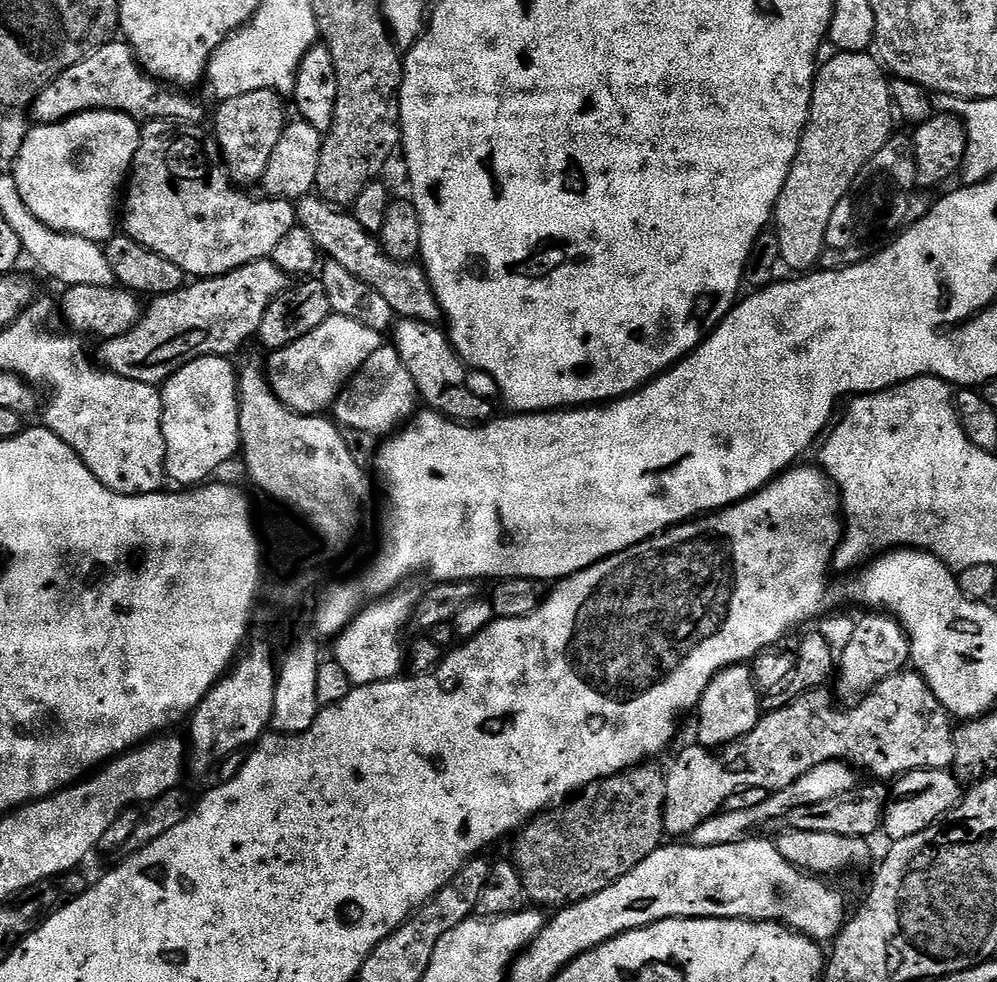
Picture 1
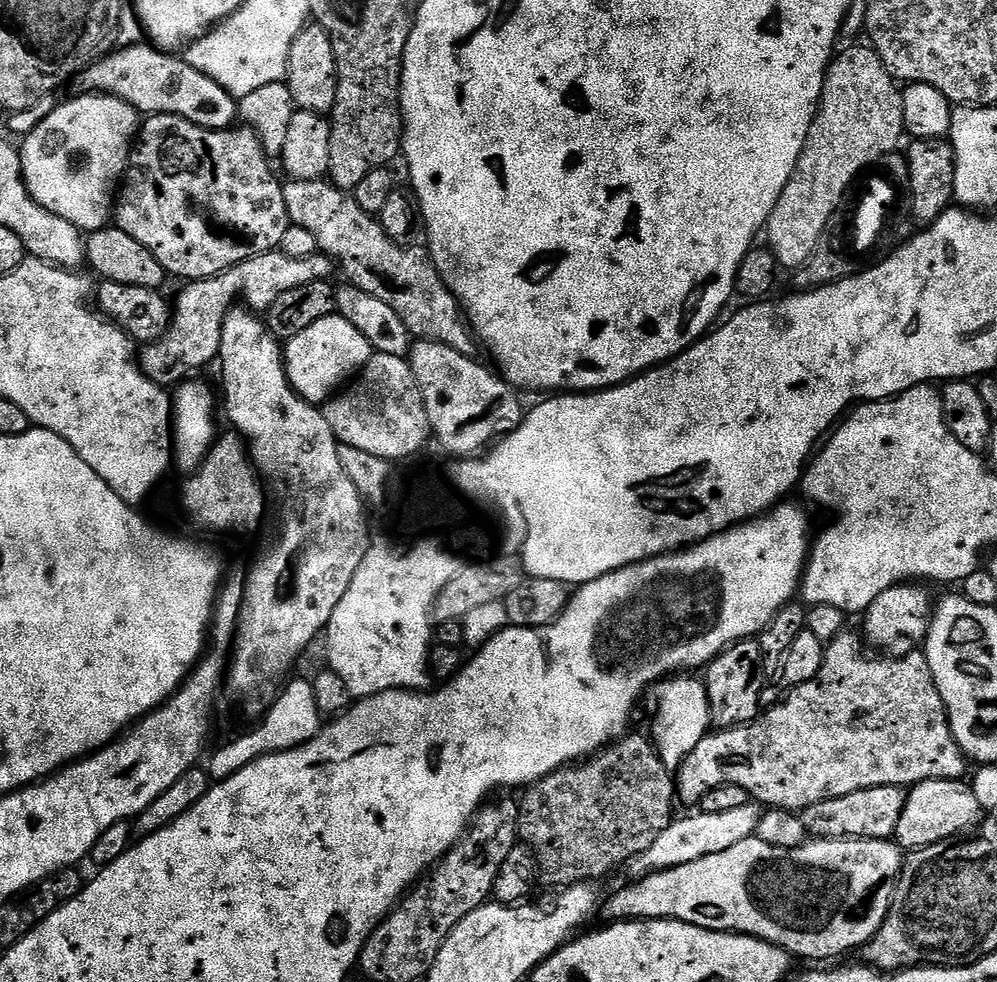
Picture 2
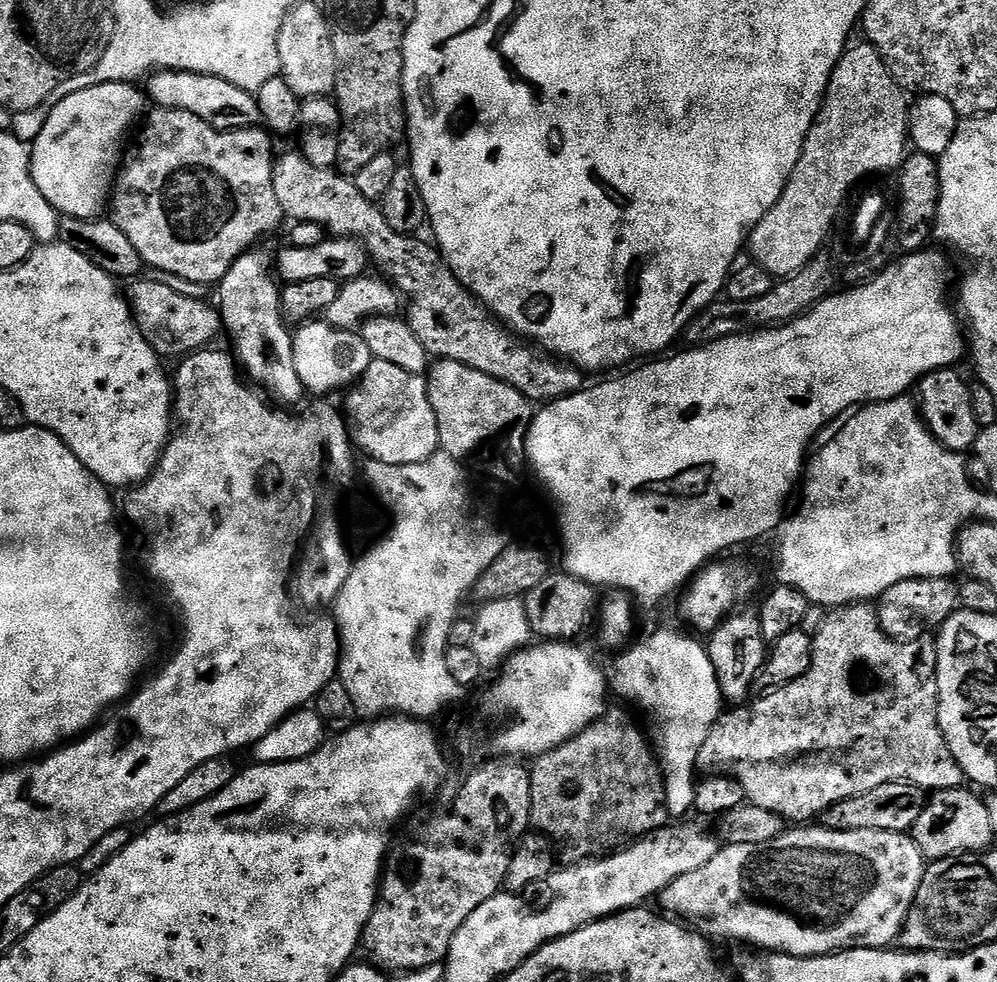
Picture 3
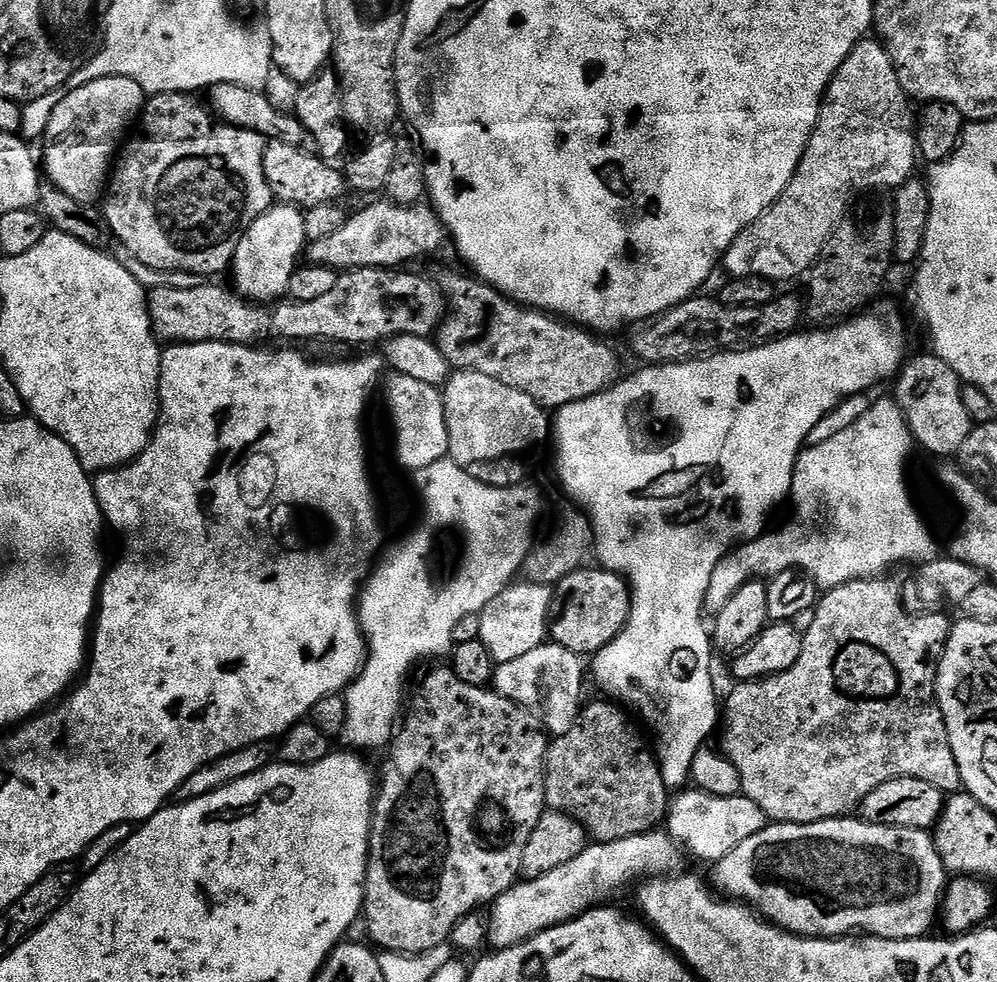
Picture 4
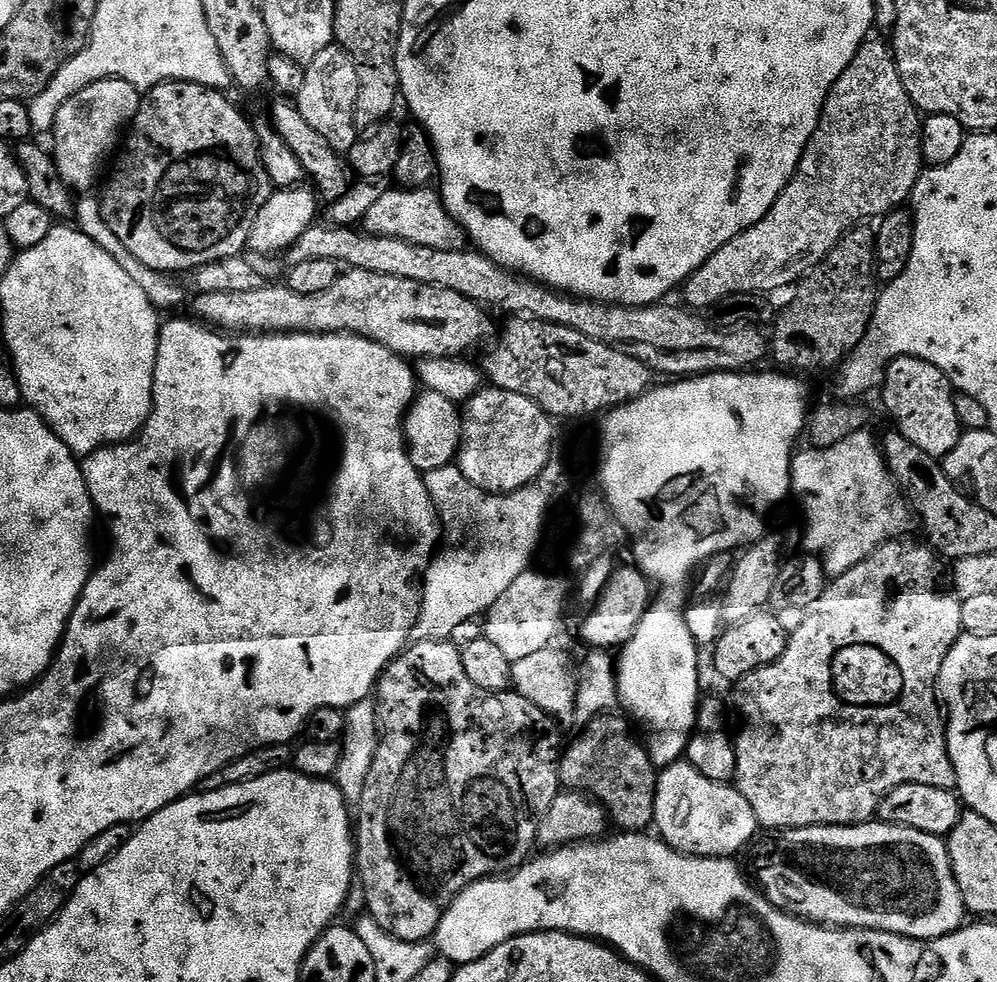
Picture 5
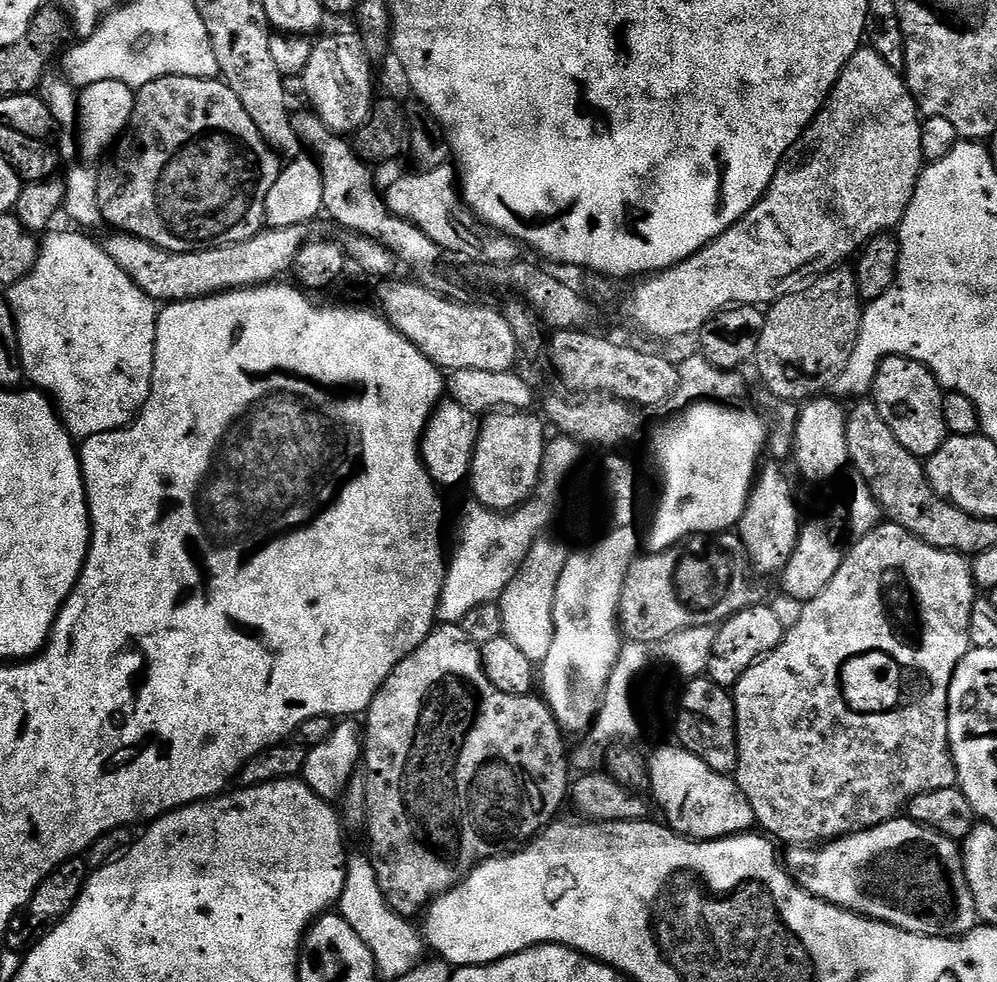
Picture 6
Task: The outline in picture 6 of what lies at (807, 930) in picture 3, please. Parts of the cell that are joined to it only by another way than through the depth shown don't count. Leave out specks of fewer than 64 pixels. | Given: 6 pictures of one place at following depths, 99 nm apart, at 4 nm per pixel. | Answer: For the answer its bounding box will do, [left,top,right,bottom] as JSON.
[786,818,978,938]

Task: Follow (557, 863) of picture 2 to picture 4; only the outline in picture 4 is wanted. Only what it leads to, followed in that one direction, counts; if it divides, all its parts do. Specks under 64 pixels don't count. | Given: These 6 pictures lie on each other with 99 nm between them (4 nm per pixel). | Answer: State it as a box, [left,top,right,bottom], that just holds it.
[545,698,670,844]

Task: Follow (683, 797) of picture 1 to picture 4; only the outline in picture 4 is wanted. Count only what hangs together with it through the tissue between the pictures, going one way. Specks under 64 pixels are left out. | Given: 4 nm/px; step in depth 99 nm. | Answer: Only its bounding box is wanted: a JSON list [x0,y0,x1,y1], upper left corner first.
[722,578,961,824]

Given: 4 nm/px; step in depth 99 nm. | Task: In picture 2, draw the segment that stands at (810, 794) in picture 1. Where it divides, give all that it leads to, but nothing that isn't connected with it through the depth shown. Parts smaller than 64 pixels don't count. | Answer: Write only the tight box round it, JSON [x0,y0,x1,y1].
[631,802,765,878]

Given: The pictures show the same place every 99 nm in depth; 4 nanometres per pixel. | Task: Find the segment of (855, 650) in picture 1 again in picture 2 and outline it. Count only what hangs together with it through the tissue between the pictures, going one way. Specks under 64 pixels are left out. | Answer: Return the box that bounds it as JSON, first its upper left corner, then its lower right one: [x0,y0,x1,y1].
[862,582,934,658]

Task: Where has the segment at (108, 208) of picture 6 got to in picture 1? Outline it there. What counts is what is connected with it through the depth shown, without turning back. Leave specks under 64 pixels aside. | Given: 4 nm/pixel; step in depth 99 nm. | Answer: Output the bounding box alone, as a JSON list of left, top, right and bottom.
[122,120,298,278]

